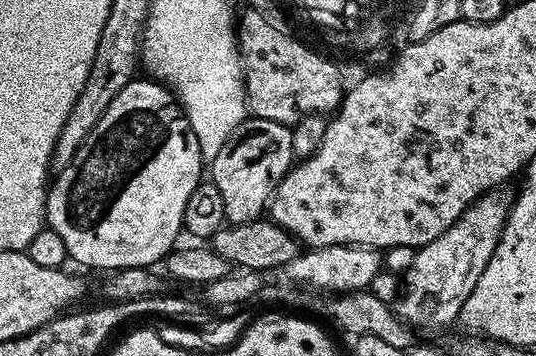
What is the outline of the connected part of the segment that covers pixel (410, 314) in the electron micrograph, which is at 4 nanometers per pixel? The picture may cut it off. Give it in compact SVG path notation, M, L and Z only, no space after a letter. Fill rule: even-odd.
M506 189L490 191L487 195L482 195L452 226L436 241L428 241L428 245L417 248L412 257L412 265L404 272L404 290L396 300L396 310L408 326L415 332L421 331L442 331L445 327L455 326L458 323L458 314L464 309L464 301L468 301L468 296L472 294L472 289L476 289L476 281L480 281L480 273L488 266L488 261L492 261L492 253L496 253L496 245L504 233L504 225L510 216L510 209L514 206L515 196L509 195Z

